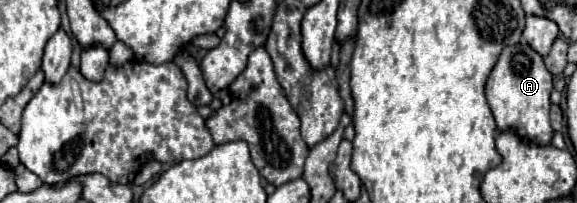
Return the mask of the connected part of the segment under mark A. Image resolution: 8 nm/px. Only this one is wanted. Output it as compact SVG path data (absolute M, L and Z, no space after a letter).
M524 40L502 50L486 82L486 100L492 108L498 130L514 126L518 128L518 134L522 134L522 138L530 138L538 144L550 144L554 134L550 126L550 92L552 74L546 70L544 58Z

